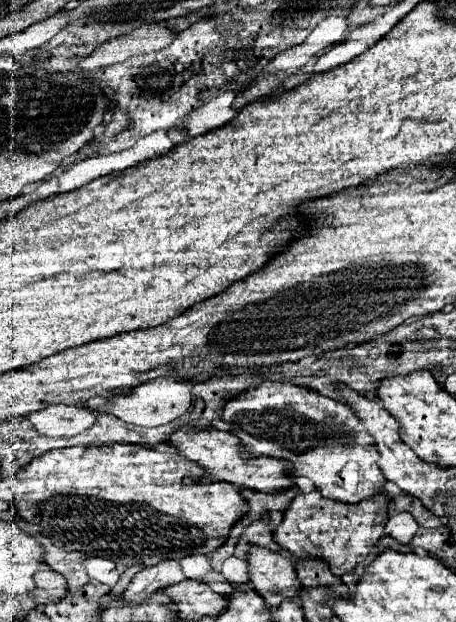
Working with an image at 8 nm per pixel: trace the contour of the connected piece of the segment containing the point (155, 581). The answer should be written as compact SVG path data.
M164 559L154 567L144 567L142 571L138 571L134 575L134 579L130 581L128 589L124 591L124 597L132 603L142 603L148 595L152 595L154 591L160 591L162 587L174 585L184 581L184 573L180 567L180 561L176 559Z

